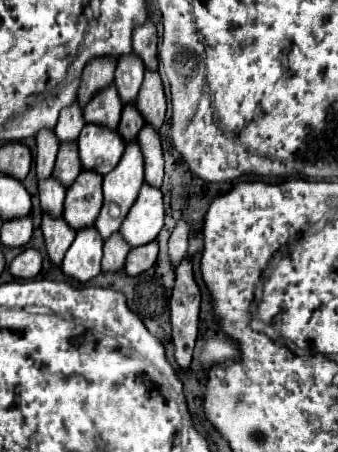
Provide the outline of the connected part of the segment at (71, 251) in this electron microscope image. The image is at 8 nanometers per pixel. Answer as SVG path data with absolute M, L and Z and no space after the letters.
M92 226L78 230L76 240L68 248L60 268L68 278L76 282L88 282L102 272L100 260L102 260L102 238L98 236L98 230Z

